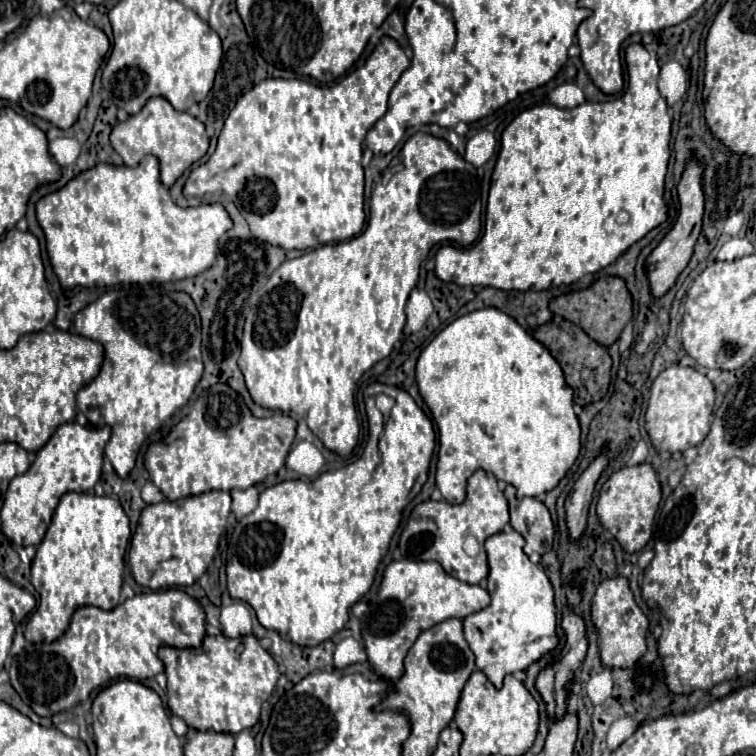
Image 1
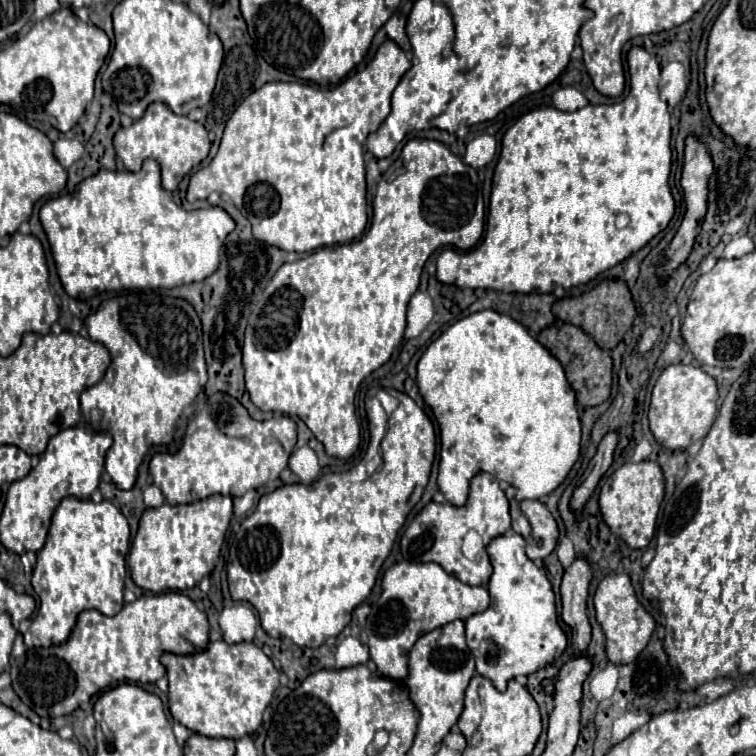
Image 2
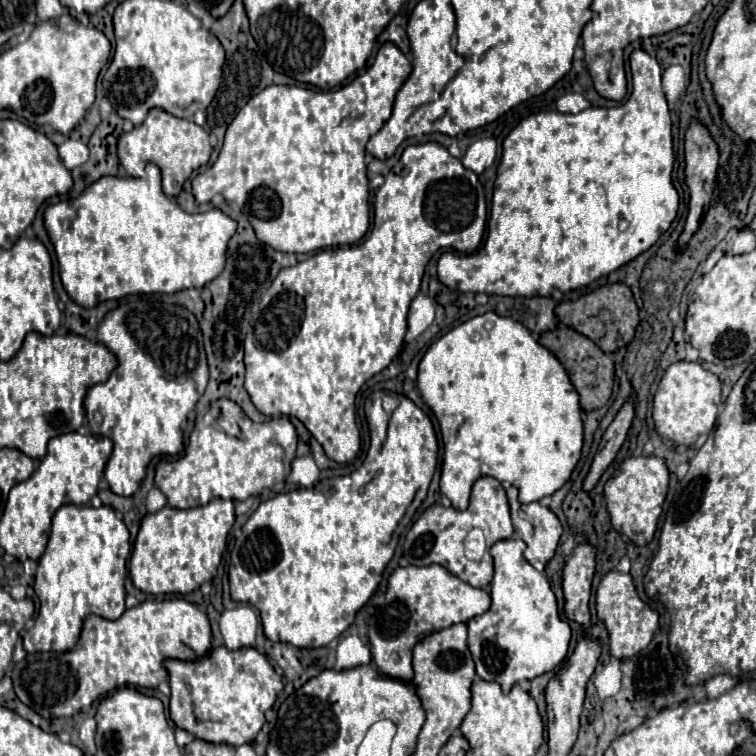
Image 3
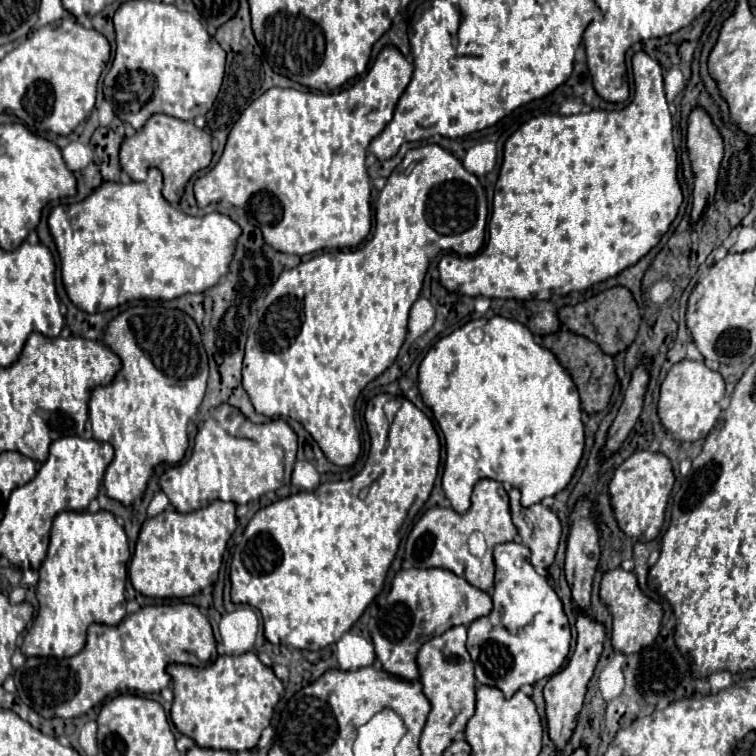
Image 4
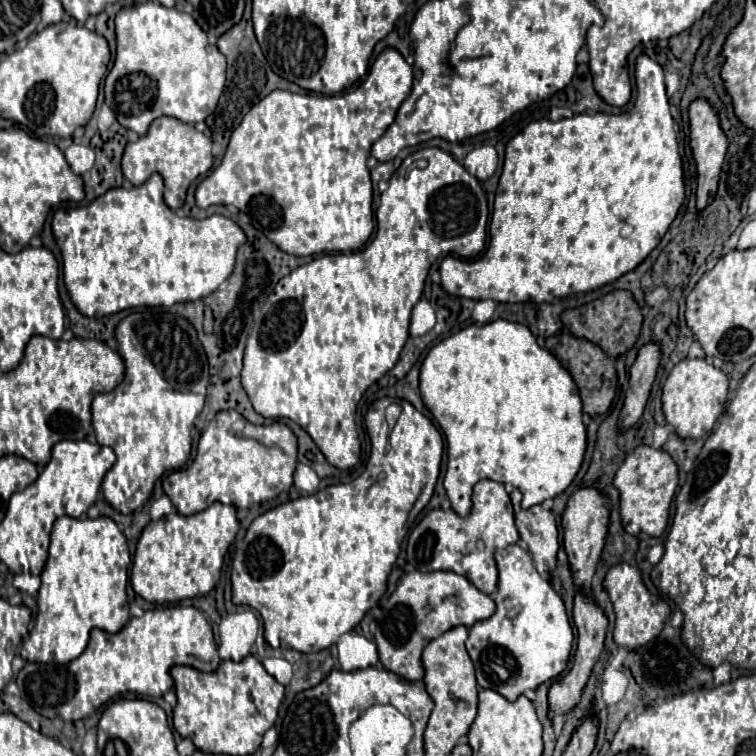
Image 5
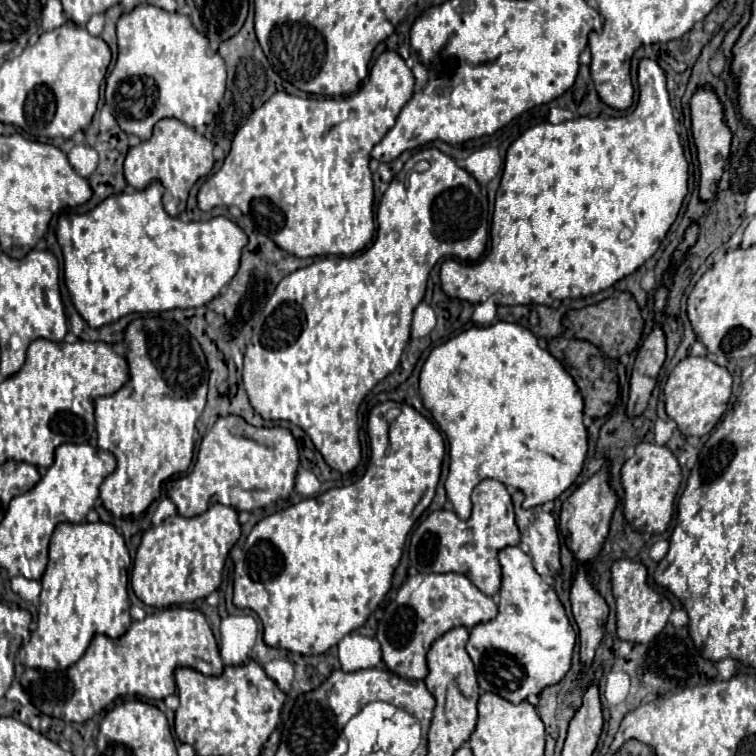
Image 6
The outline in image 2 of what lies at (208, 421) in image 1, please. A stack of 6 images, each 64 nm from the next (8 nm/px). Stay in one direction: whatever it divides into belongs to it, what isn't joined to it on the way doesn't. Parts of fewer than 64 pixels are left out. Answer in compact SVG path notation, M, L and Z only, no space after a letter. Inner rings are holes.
M214 392L206 398L206 404L190 418L180 446L172 452L156 452L148 464L154 484L162 490L168 504L190 504L212 494L242 496L248 490L264 486L268 480L276 480L288 466L288 458L296 444L296 422L288 416L274 416L268 420L252 420L248 410L226 392Z

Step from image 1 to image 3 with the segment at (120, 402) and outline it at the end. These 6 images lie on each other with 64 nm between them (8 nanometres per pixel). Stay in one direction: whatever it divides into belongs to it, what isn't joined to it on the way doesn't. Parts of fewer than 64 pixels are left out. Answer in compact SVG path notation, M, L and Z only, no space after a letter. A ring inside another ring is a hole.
M128 296L120 302L118 308L110 310L102 322L98 324L98 330L96 330L96 340L102 342L118 360L118 366L112 370L112 374L108 376L106 382L102 384L96 384L88 390L86 398L84 398L84 410L86 410L86 418L88 418L88 424L90 424L90 430L92 434L96 436L108 436L112 442L114 442L114 450L112 450L112 456L106 464L106 480L110 484L110 490L118 496L132 496L138 488L140 488L140 482L144 478L144 472L146 472L146 466L148 462L154 458L154 456L160 456L160 454L178 454L182 450L182 422L186 420L186 416L194 410L198 398L204 394L204 388L208 384L208 364L206 364L206 354L204 354L204 346L202 346L202 332L200 332L200 326L198 326L198 320L196 316L180 306L180 304L170 304L170 302L164 302L162 296Z

